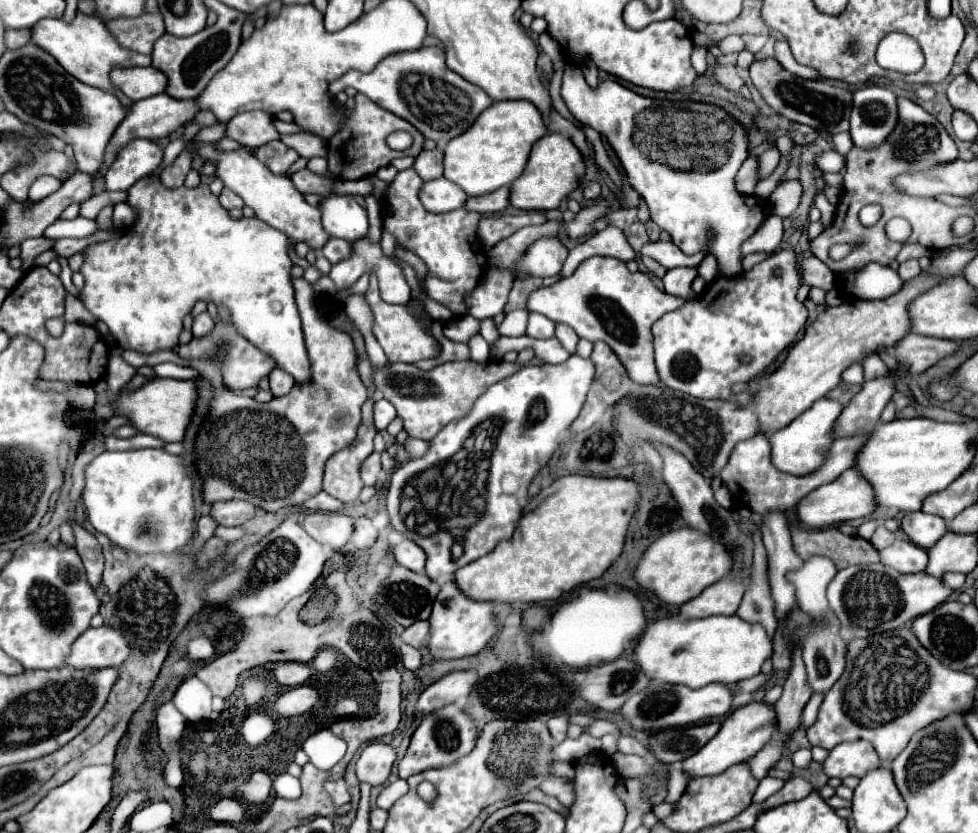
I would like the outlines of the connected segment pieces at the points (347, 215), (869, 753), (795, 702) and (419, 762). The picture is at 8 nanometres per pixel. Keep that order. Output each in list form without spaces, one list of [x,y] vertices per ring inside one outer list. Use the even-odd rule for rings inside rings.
[[[328,195],[320,203],[322,225],[332,237],[348,239],[350,243],[368,235],[368,215],[350,195]]]
[[[864,739],[844,741],[836,745],[822,763],[824,773],[828,777],[838,777],[838,779],[844,779],[848,775],[864,777],[864,773],[874,767],[880,767],[880,759],[874,747]]]
[[[794,647],[792,649],[792,667],[790,667],[788,679],[784,683],[782,697],[774,705],[780,731],[790,733],[800,725],[800,715],[802,715],[802,709],[808,703],[810,695],[812,695],[812,691],[808,691],[808,673],[804,671],[802,649]]]
[[[456,705],[438,709],[432,715],[426,715],[422,719],[422,723],[418,725],[418,729],[414,731],[410,747],[398,765],[398,773],[402,779],[408,779],[426,769],[448,767],[452,763],[456,763],[456,759],[468,755],[472,751],[472,747],[476,745],[476,739],[478,739],[478,729],[464,711],[460,711]]]

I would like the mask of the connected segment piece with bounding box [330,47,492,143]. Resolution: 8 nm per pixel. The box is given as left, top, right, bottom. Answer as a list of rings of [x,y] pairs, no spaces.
[[[422,47],[416,51],[404,51],[382,59],[374,71],[360,73],[348,71],[344,77],[330,83],[330,93],[336,95],[346,87],[354,87],[358,93],[368,95],[380,107],[410,121],[424,133],[426,139],[450,141],[464,133],[474,119],[492,103],[492,99],[476,85],[450,71],[444,63],[444,51],[440,47]]]

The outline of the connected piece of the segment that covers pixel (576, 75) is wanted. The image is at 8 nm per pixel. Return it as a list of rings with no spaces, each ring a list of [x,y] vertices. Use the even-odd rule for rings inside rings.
[[[566,67],[560,95],[568,105],[570,113],[584,125],[596,129],[598,133],[606,135],[608,143],[616,151],[628,183],[642,195],[642,199],[650,207],[652,221],[670,233],[672,241],[688,255],[696,251],[708,251],[718,259],[718,267],[722,275],[736,277],[742,273],[742,257],[740,245],[744,239],[754,235],[758,227],[770,217],[770,203],[756,195],[742,195],[736,189],[734,177],[748,157],[748,131],[746,127],[736,121],[728,111],[718,105],[710,103],[710,109],[694,111],[694,115],[636,115],[644,109],[646,101],[642,95],[626,89],[624,85],[608,79],[598,85],[596,91],[584,83],[584,75],[578,67]],[[706,229],[716,229],[714,243],[706,239]]]

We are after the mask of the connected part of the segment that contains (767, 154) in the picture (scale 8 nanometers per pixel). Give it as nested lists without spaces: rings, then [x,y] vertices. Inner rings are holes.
[[[776,147],[764,151],[764,153],[758,157],[758,161],[760,161],[760,179],[768,177],[768,175],[774,171],[774,167],[778,165],[778,159],[780,159],[780,153],[778,153]]]

